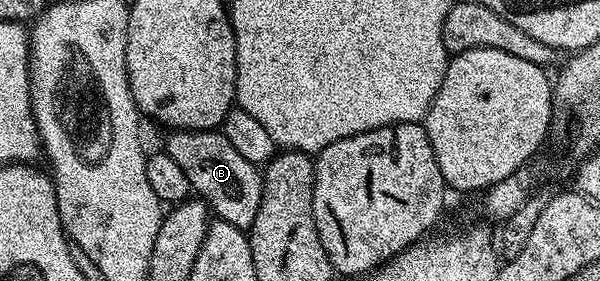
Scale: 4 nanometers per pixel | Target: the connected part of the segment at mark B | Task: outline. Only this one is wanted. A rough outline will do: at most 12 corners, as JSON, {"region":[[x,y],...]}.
{"region":[[221,131],[168,134],[166,153],[220,221],[250,230],[260,166]]}

